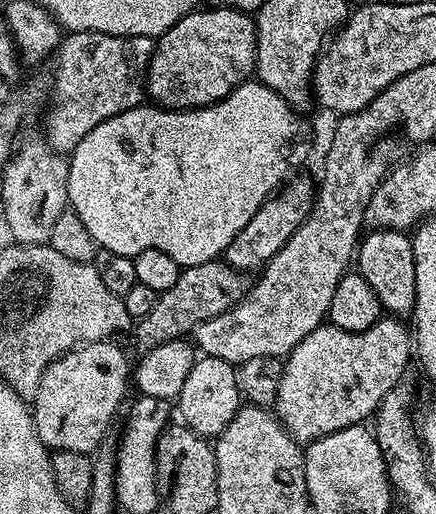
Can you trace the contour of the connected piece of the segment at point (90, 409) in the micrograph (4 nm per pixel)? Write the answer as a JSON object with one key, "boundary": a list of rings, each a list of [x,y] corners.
{"boundary":[[[105,339],[80,345],[46,367],[30,408],[38,439],[49,450],[69,449],[91,454],[109,436],[108,428],[120,409],[120,400],[130,389],[130,361],[128,365],[127,355],[114,342]]]}

